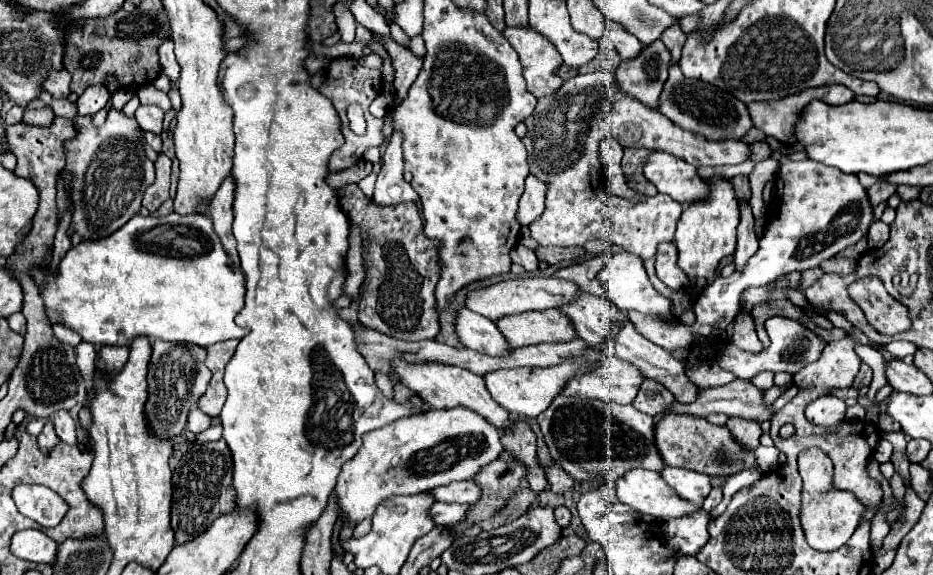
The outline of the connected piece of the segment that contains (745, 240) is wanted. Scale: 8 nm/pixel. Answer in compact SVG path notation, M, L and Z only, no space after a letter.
M741 202L739 208L741 208L741 222L739 222L739 228L737 228L737 248L735 248L735 254L733 254L737 270L741 270L747 264L747 260L759 248L759 240L757 240L757 234L753 230L755 218L753 218L749 202Z

